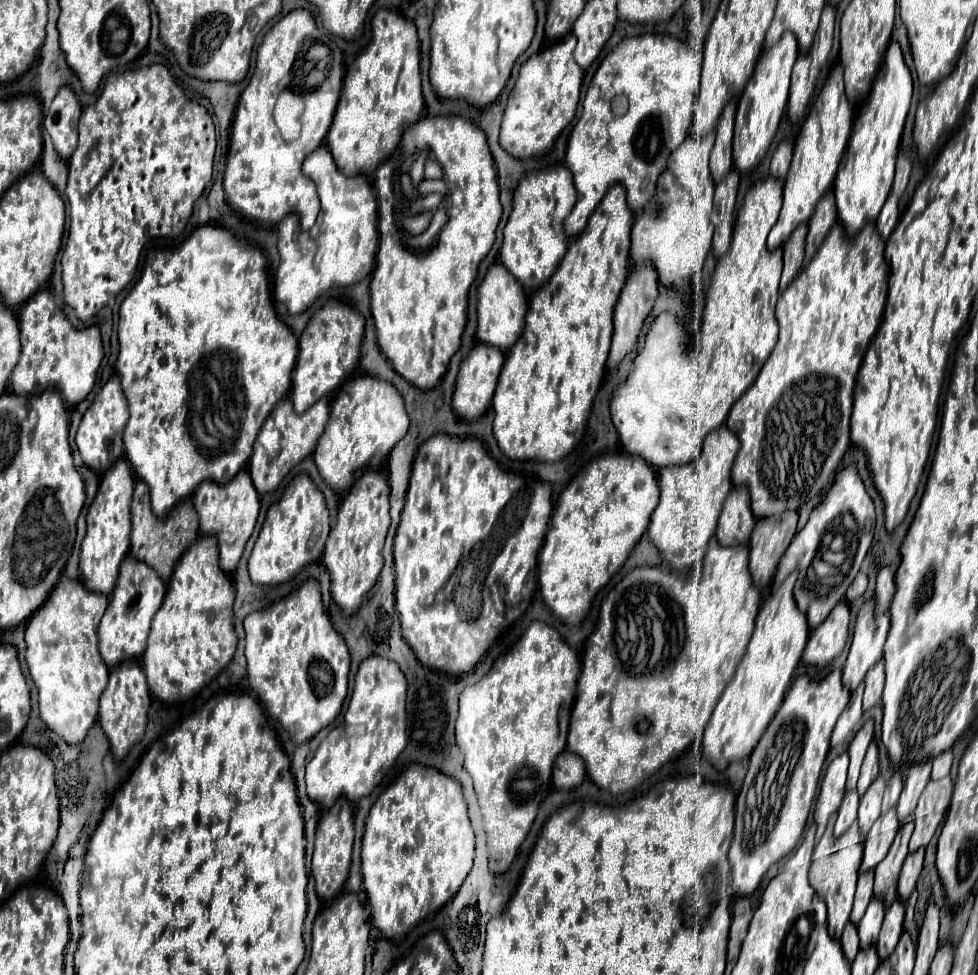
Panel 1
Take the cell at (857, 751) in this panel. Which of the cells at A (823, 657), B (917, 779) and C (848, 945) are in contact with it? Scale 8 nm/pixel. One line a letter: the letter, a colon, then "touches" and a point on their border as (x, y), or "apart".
A: apart
B: apart
C: apart

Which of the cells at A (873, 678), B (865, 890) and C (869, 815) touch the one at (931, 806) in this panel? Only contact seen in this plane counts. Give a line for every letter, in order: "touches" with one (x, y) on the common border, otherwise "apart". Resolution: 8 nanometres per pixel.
A: apart
B: apart
C: apart

